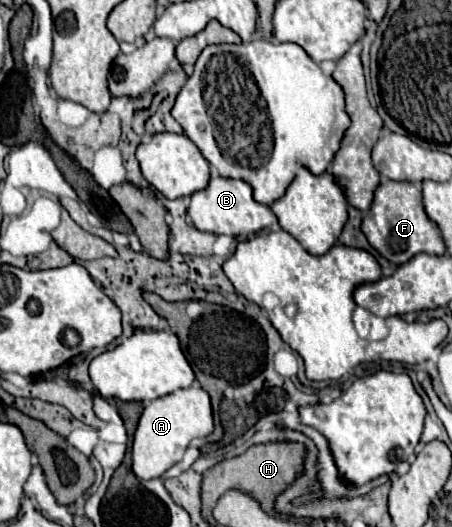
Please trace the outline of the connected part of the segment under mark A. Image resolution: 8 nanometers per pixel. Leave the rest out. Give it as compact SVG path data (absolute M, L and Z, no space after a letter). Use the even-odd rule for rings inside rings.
M200 386L176 390L146 404L132 444L132 470L136 478L160 478L174 466L194 438L206 438L212 432L212 406L210 396Z

